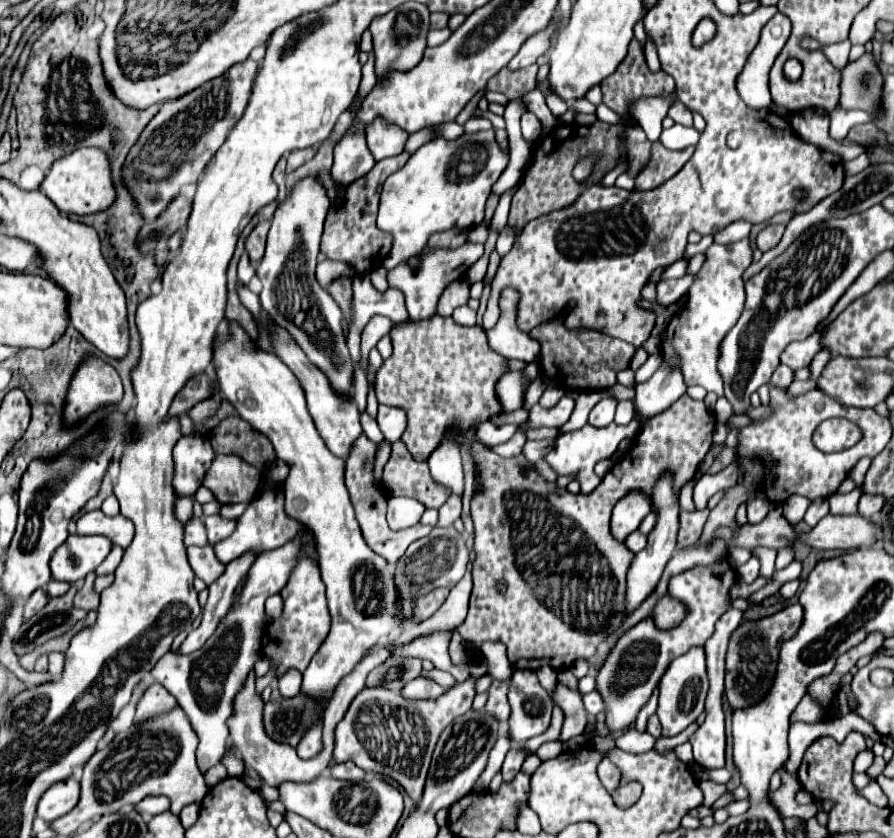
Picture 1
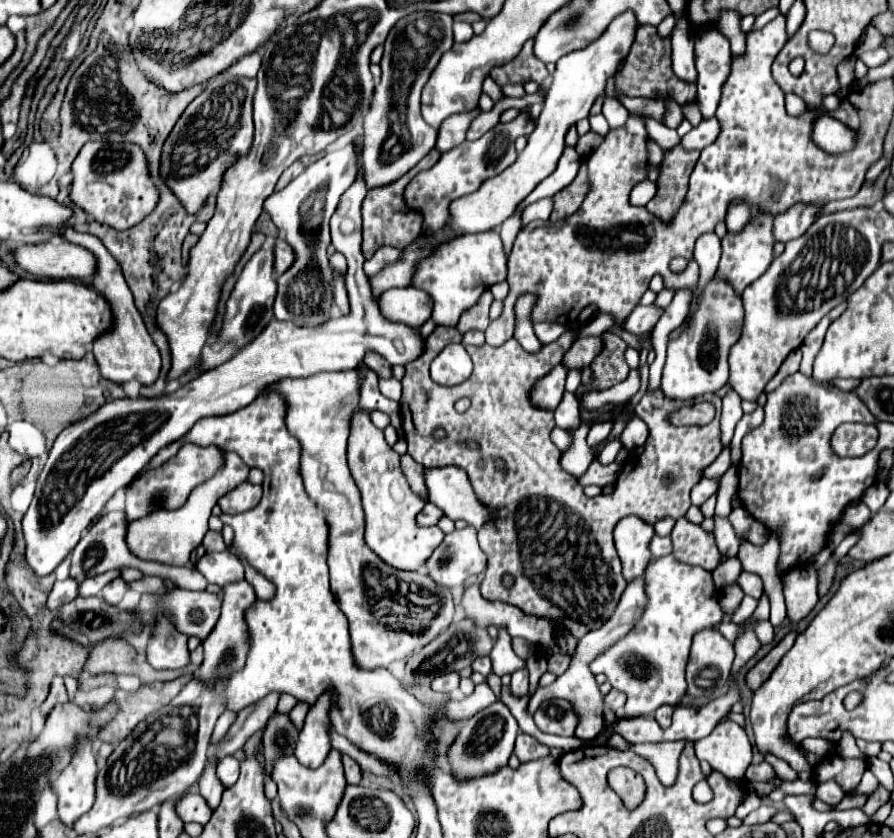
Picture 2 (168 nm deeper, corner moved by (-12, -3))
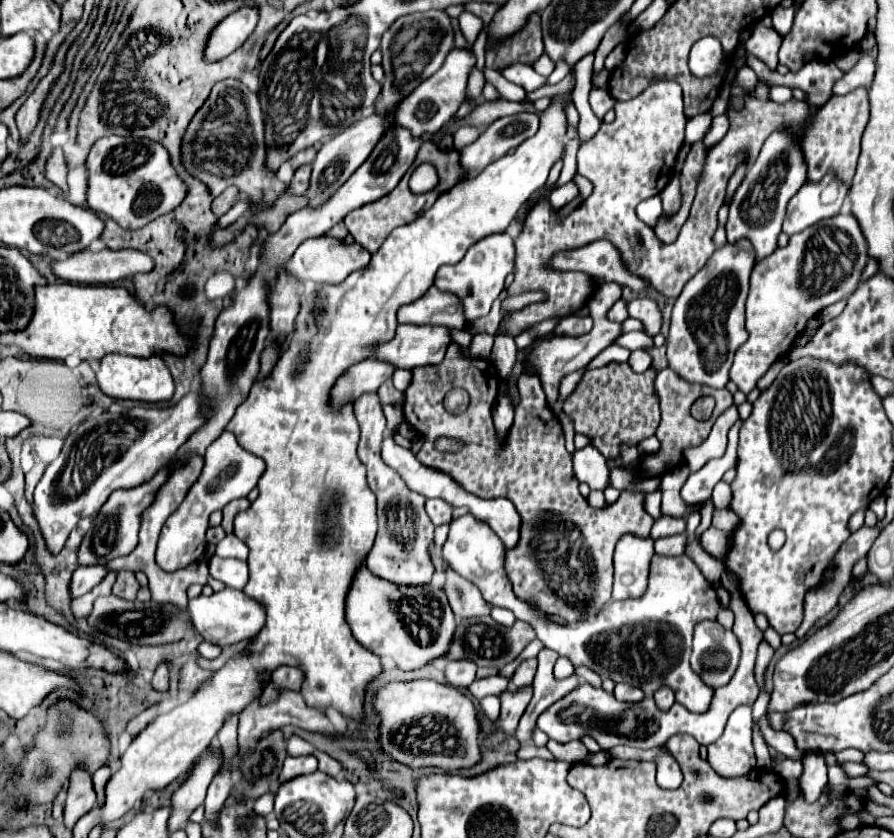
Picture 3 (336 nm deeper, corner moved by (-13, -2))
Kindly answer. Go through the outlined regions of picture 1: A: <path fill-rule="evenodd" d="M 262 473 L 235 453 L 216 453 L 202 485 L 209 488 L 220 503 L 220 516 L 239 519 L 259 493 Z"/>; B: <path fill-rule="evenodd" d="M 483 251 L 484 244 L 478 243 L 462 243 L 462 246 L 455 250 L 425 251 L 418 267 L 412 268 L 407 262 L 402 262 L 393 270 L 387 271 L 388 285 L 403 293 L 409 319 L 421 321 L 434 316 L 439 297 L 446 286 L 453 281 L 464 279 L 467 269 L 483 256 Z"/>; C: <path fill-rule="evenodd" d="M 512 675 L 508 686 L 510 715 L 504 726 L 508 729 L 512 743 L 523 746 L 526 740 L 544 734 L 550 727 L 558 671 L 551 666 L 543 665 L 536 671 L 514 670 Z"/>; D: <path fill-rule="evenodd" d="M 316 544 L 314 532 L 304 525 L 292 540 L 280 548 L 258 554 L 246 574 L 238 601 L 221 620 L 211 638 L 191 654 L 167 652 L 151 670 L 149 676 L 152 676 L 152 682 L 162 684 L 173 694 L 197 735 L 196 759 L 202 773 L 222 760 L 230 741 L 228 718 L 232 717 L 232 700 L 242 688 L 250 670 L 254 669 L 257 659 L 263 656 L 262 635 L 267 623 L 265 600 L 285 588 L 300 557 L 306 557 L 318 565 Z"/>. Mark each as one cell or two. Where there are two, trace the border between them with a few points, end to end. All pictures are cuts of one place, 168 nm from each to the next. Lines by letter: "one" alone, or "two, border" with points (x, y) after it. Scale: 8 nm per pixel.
A: two, border (249, 501), (224, 503), (221, 506)
B: one
C: two, border (536, 671), (540, 686), (553, 700)
D: one

